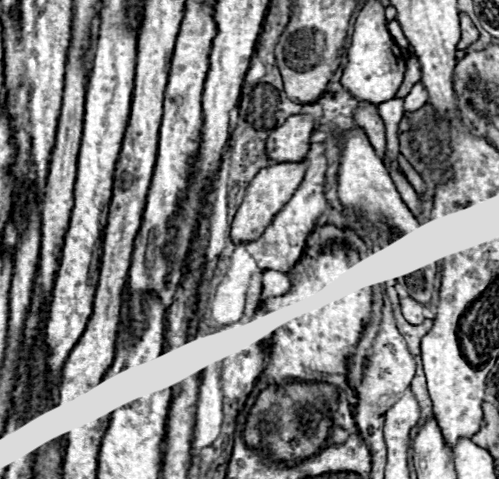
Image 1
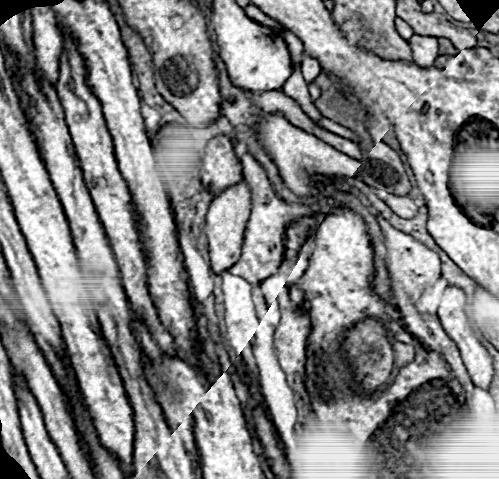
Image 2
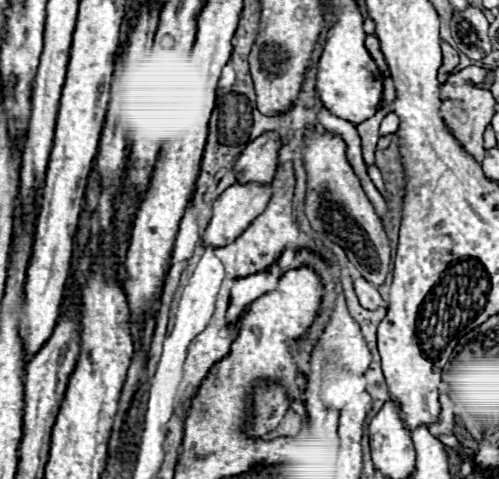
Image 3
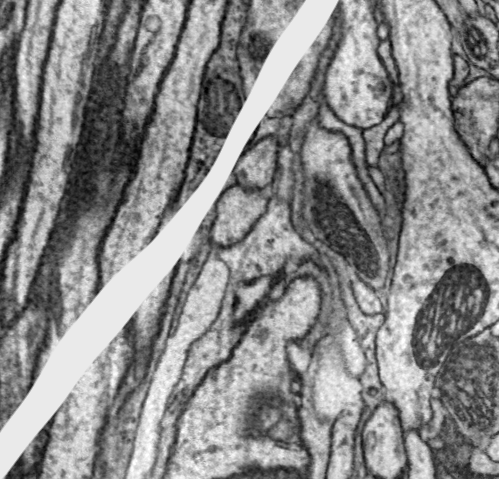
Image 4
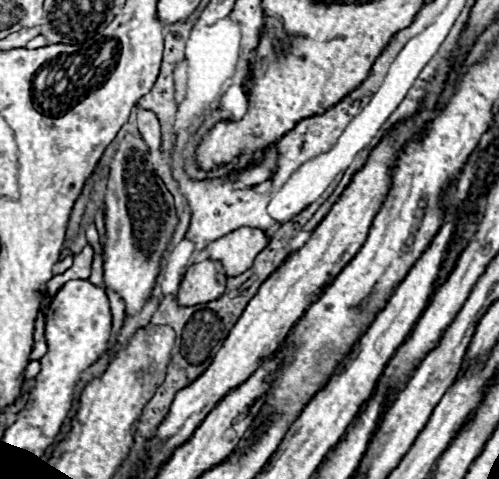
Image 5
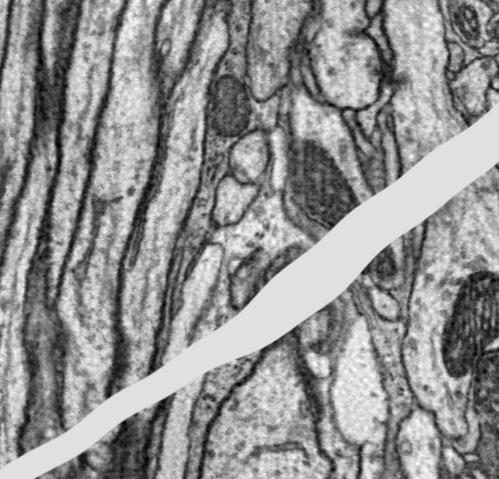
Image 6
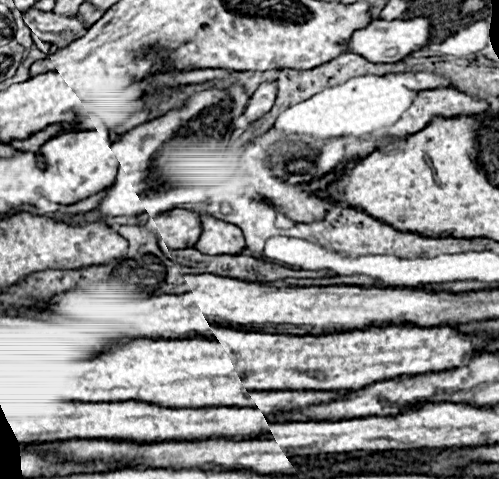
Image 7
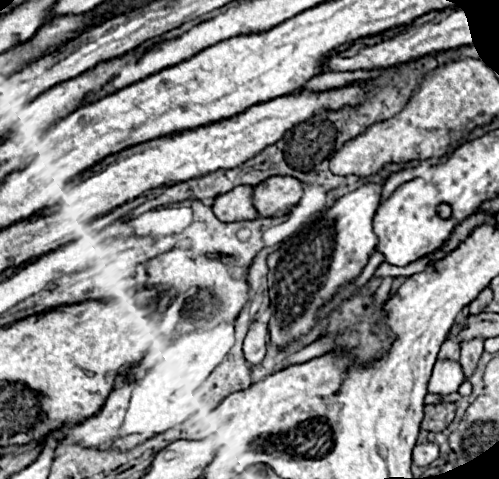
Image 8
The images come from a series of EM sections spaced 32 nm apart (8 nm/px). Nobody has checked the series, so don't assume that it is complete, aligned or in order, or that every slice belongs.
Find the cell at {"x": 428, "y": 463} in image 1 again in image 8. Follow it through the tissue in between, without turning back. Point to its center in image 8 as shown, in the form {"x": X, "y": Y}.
{"x": 182, "y": 462}

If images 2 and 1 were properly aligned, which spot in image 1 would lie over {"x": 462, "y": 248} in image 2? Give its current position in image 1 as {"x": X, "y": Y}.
{"x": 441, "y": 372}

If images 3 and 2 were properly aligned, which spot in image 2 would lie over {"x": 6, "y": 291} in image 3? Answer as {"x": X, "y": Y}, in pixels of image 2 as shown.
{"x": 74, "y": 414}

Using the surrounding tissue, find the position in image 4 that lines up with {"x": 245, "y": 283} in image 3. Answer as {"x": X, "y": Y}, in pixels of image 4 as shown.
{"x": 250, "y": 288}

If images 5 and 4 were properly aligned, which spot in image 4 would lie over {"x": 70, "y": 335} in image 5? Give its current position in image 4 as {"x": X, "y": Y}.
{"x": 362, "y": 74}

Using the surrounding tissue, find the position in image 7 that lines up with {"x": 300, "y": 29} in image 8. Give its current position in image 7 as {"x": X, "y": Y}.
{"x": 98, "y": 387}

